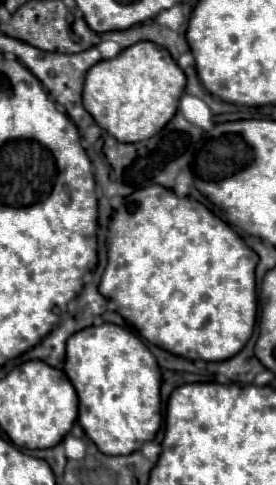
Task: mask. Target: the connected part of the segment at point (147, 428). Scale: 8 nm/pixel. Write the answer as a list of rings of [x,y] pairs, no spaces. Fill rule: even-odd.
[[[97,324],[89,326],[67,340],[67,360],[65,374],[73,382],[79,394],[79,424],[85,434],[95,442],[95,446],[109,456],[131,454],[141,450],[141,446],[153,440],[159,431],[163,416],[161,410],[161,370],[149,348],[129,330],[117,324]]]

